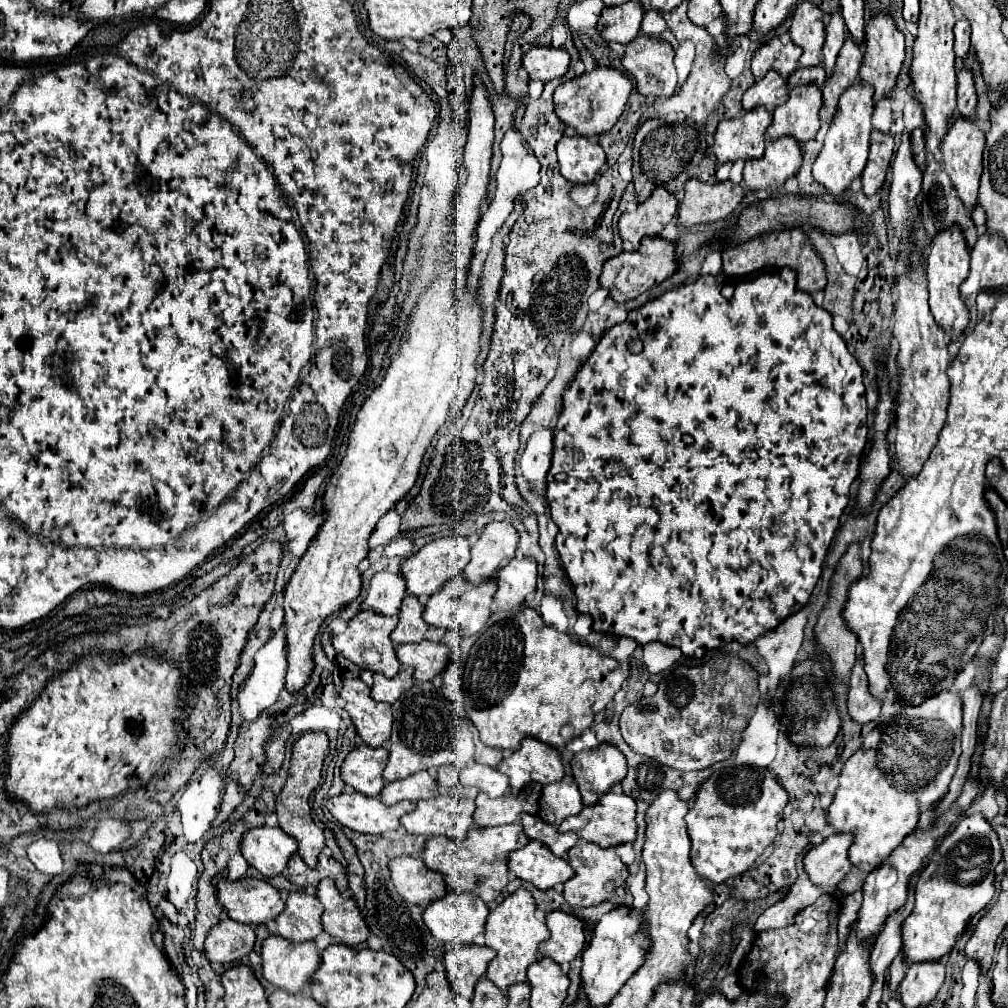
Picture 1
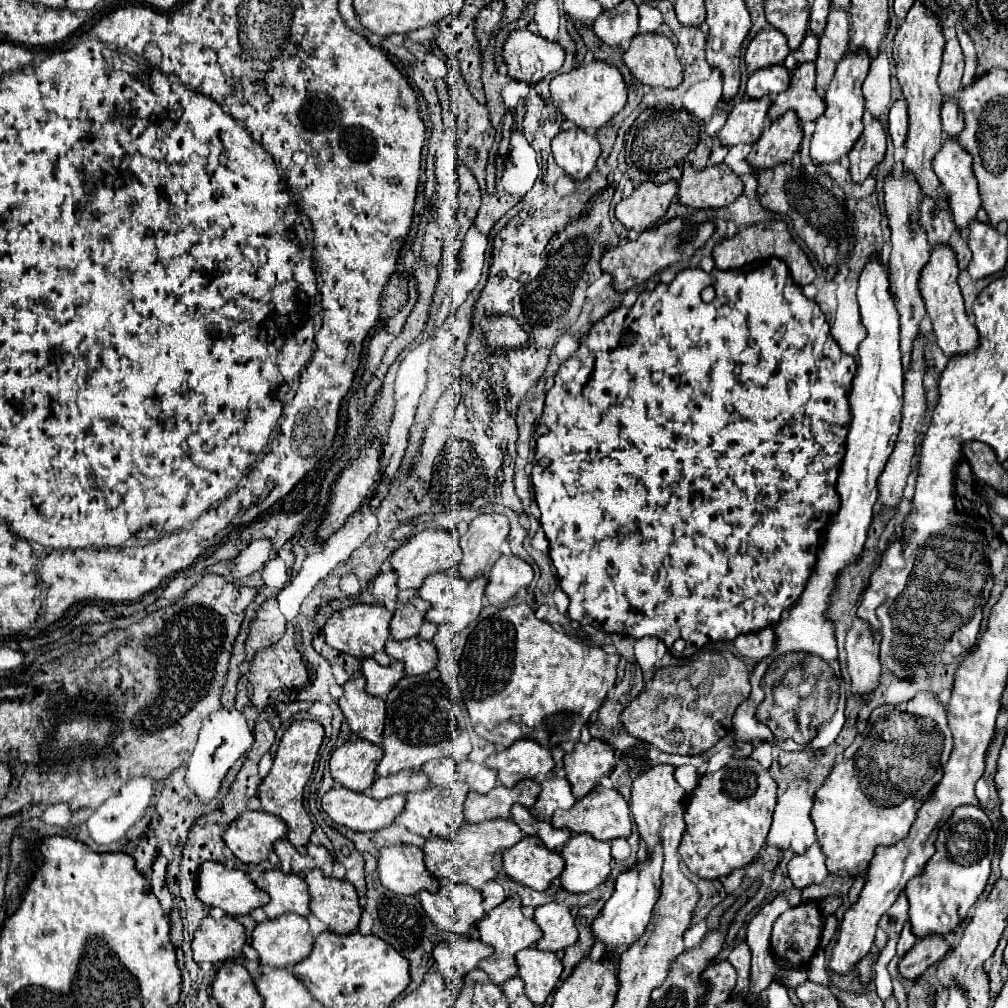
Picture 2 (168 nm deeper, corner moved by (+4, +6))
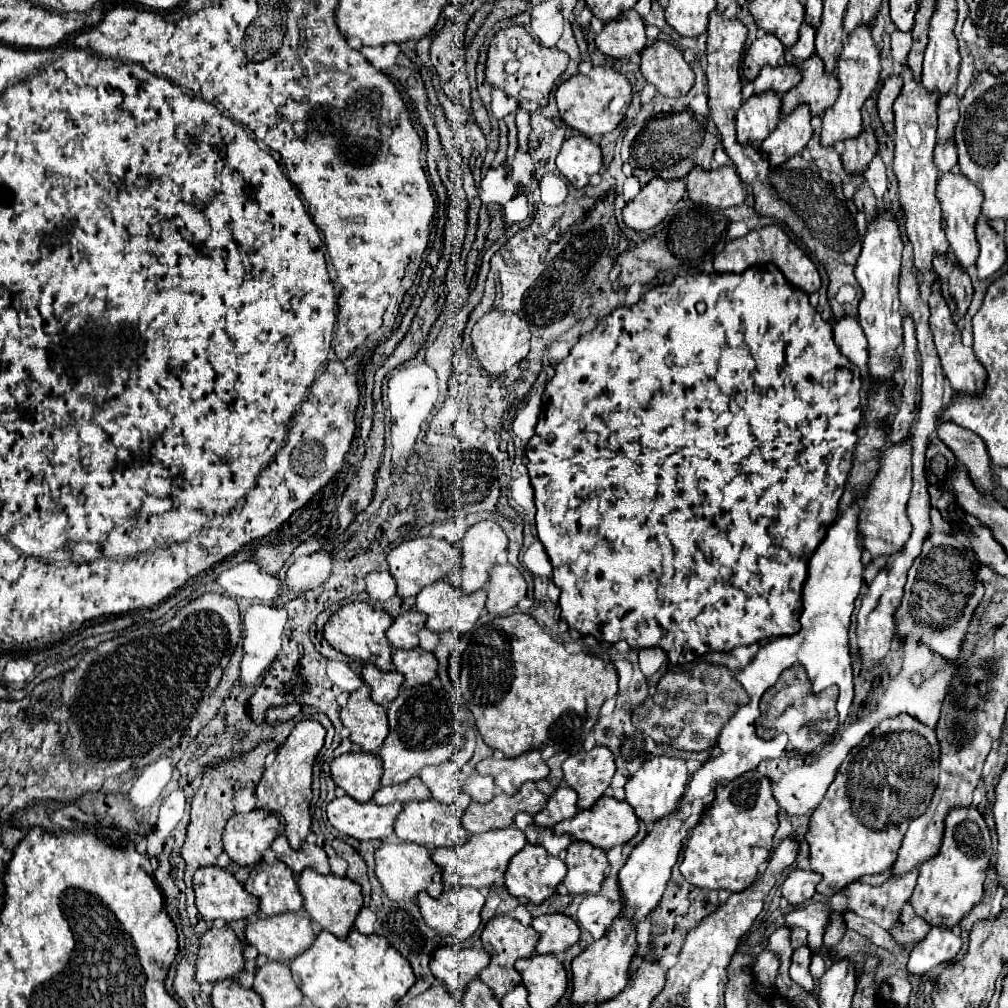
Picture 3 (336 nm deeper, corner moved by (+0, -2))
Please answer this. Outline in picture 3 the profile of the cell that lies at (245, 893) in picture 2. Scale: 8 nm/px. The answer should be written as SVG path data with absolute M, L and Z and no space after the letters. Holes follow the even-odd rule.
M214 865L214 867L200 867L194 873L194 893L196 893L196 907L204 921L214 921L214 919L224 919L226 923L246 919L252 913L258 911L258 899L244 891L244 885L226 869Z

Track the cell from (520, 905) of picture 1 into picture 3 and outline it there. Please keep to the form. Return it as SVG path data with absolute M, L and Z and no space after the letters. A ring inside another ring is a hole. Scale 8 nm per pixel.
M498 915L498 917L492 917L484 931L482 931L482 943L484 943L484 949L490 953L490 965L480 973L480 979L494 991L494 995L498 999L502 999L508 991L512 991L516 985L520 985L520 975L518 971L514 969L514 961L520 959L520 957L530 957L534 953L534 947L536 947L536 941L538 941L538 935L532 927L524 927L520 921L508 917L508 915Z

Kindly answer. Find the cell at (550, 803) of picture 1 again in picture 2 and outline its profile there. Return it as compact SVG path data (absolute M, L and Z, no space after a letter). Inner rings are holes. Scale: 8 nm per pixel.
M550 777L540 787L542 791L532 809L532 815L542 821L550 821L556 809L568 809L576 803L572 795L572 787L566 777Z

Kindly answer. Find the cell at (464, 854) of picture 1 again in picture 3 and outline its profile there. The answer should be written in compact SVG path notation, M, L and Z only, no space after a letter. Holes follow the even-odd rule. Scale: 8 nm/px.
M506 827L506 829L496 829L496 831L486 831L486 833L478 833L478 835L471 835L467 832L467 841L464 843L464 845L460 845L460 847L442 847L442 849L436 849L436 851L432 851L432 859L434 859L434 863L442 869L442 881L443 881L443 892L449 891L444 890L445 888L450 888L450 885L452 885L452 888L458 888L458 887L472 887L475 889L482 889L482 887L490 887L496 879L502 879L504 877L504 873L506 873L506 867L508 867L508 863L510 863L510 859L522 849L526 845L526 837L524 837L524 833L520 831L520 829L516 829L516 827Z

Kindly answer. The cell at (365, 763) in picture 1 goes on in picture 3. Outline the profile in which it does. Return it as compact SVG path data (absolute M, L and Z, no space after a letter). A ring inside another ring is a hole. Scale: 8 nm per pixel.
M346 753L330 763L330 775L338 787L342 787L358 803L370 801L380 789L382 763L374 753Z

